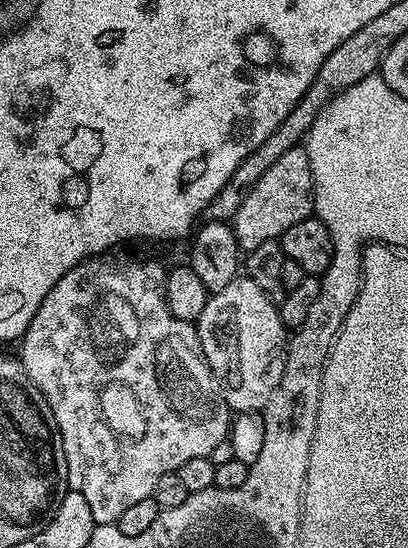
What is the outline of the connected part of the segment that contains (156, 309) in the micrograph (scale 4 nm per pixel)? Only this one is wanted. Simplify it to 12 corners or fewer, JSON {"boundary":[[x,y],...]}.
{"boundary":[[155,260],[78,264],[21,337],[113,524],[233,419]]}

